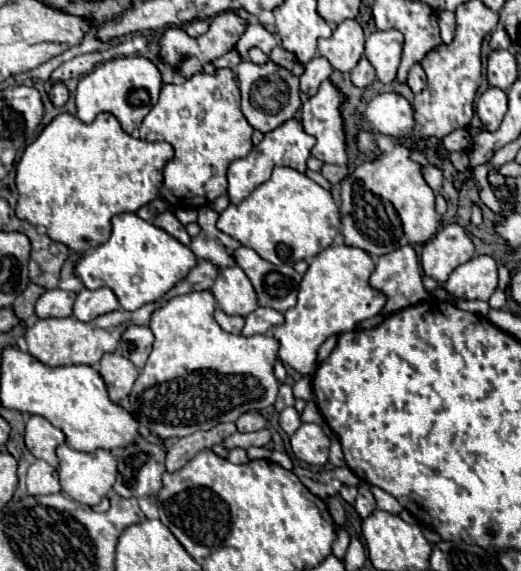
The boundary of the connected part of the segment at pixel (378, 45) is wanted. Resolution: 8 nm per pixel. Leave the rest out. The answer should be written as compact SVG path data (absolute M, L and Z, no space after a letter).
M397 29L375 31L365 43L365 57L377 71L377 79L381 83L391 83L397 75L401 63L403 35Z

